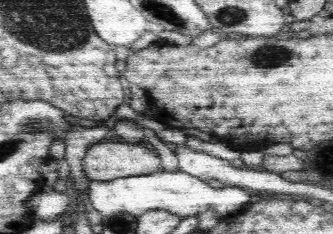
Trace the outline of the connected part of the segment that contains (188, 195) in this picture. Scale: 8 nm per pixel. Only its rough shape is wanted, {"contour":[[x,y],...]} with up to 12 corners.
{"contour":[[183,171],[91,180],[102,215],[162,209],[224,217],[251,205],[245,188],[214,188]]}

